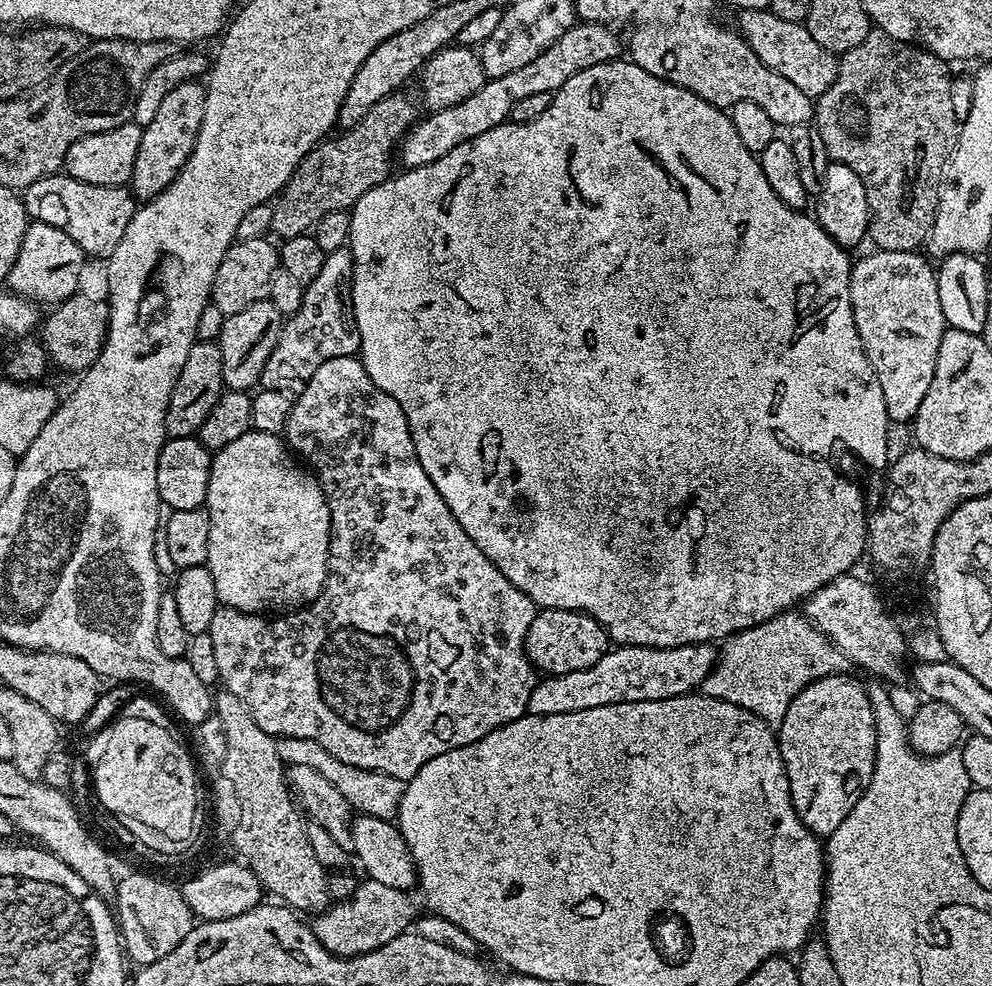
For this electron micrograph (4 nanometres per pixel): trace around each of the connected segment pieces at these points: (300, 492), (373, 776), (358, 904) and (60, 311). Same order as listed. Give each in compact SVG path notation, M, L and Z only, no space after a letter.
M250 430L242 434L242 438L234 438L230 446L226 446L212 458L210 470L210 486L206 511L210 518L210 550L208 551L207 567L214 578L214 590L218 594L221 605L226 608L237 608L239 612L268 614L271 608L276 610L299 610L320 597L320 591L328 577L328 543L332 533L332 515L328 509L328 499L324 496L324 488L320 481L307 467L298 463L297 457L290 451L287 443L280 436Z
M281 736L276 740L276 749L278 758L284 765L305 764L318 770L318 774L322 774L322 778L326 778L326 782L338 786L338 790L344 793L346 802L351 804L357 813L383 820L395 821L397 819L405 781L394 778L385 772L371 772L365 768L350 766L346 762L334 758L334 754L330 754L322 746L318 746L318 742L306 738Z
M375 882L361 883L355 896L333 903L327 915L320 914L315 917L314 931L318 942L327 945L329 932L336 943L332 943L331 952L338 956L358 956L385 946L386 942L398 938L413 927L418 909L412 901L412 894L411 891L402 888L391 888Z
M77 294L55 305L49 312L52 313L49 316L45 315L42 320L42 343L49 361L53 365L57 364L64 372L87 372L88 367L100 356L108 337L110 310L107 299L100 297L99 300L96 296Z

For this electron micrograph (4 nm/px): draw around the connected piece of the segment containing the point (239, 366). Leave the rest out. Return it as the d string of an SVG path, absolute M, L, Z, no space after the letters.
M269 299L254 302L238 310L238 314L230 314L224 318L218 343L222 350L222 378L227 391L248 392L259 385L262 366L266 366L266 358L270 358L270 354L274 354L274 346L278 346L284 321L285 317L281 316Z

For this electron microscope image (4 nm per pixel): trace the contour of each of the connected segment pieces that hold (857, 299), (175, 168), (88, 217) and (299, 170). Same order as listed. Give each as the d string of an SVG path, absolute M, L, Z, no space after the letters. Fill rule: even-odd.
M874 250L872 254L868 254L859 258L853 263L851 270L850 280L850 296L851 296L851 308L854 314L855 326L859 332L860 341L863 344L864 352L867 355L868 361L871 362L872 369L878 376L879 385L882 388L882 394L886 401L886 412L888 419L891 423L896 422L902 424L906 421L908 423L913 421L918 412L918 407L922 404L922 400L926 396L926 391L930 388L930 382L933 381L934 370L937 366L938 349L941 345L941 340L944 337L946 331L946 325L944 323L944 315L942 314L942 306L939 301L938 284L936 278L935 269L928 264L929 259L921 253L910 251L882 251Z
M194 80L182 82L182 86L176 86L174 90L170 90L170 94L166 94L166 98L162 98L158 114L154 114L154 118L150 118L150 122L143 125L142 142L138 158L134 160L130 181L131 191L141 201L147 202L162 194L184 169L202 130L205 95L206 88L203 83Z
M67 174L38 178L38 182L23 189L22 199L24 208L33 221L61 228L67 236L74 238L74 242L88 258L92 256L107 258L114 254L114 250L118 250L118 242L122 242L122 234L126 234L126 226L130 226L138 207L137 197L127 187L94 186L86 182L78 182Z
M404 94L387 96L382 102L370 106L370 110L353 128L341 131L341 136L333 135L316 145L306 158L294 170L290 182L284 187L274 204L274 218L270 229L273 237L280 236L281 241L295 236L311 233L326 214L331 212L348 212L366 194L366 190L374 190L382 182L390 178L388 163L394 160L394 153L399 149L403 139L418 119L416 108L404 97Z

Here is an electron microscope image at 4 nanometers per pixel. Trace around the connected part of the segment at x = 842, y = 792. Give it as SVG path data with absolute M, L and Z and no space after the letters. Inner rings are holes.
M848 675L827 676L806 686L778 726L792 805L808 831L821 838L846 822L846 814L870 786L876 765L876 719L868 688Z

